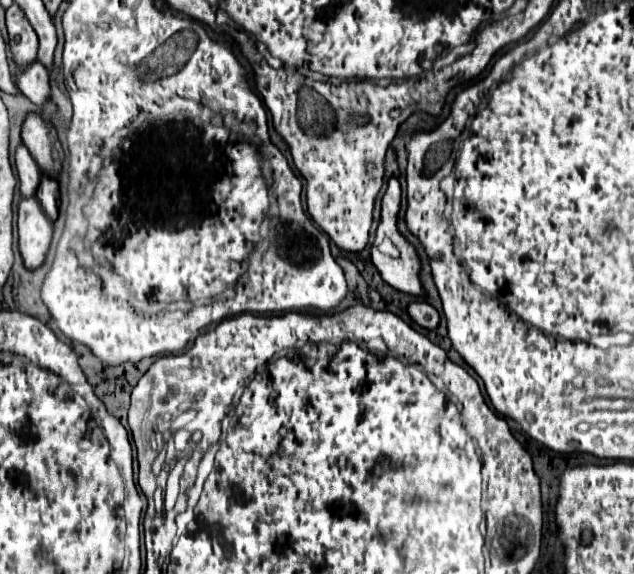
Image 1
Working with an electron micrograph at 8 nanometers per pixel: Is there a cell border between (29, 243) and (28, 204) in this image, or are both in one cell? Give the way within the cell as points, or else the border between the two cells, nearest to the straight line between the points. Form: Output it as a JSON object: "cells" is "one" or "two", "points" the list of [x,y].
{"cells":"one","points":[[30,232]]}

